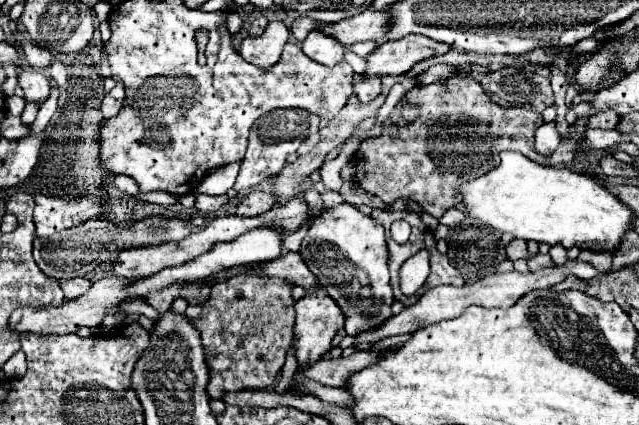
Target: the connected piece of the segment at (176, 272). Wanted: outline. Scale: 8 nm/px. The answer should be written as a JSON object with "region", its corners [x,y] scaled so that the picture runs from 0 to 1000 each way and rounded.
{"region":[[[419,527],[419,532],[404,532],[394,536],[388,546],[382,546],[379,555],[372,555],[363,569],[341,569],[335,574],[326,593],[307,602],[304,612],[294,612],[291,621],[279,621],[279,626],[266,626],[266,631],[254,631],[250,640],[244,640],[241,649],[232,654],[219,654],[210,668],[200,668],[194,678],[197,692],[203,696],[228,696],[235,687],[247,687],[254,678],[263,678],[275,664],[300,664],[300,659],[319,659],[326,649],[338,649],[347,635],[366,631],[366,626],[382,626],[382,621],[404,621],[404,616],[416,616],[416,612],[429,612],[441,598],[441,565],[444,565],[444,536],[432,532],[432,527]]]}

